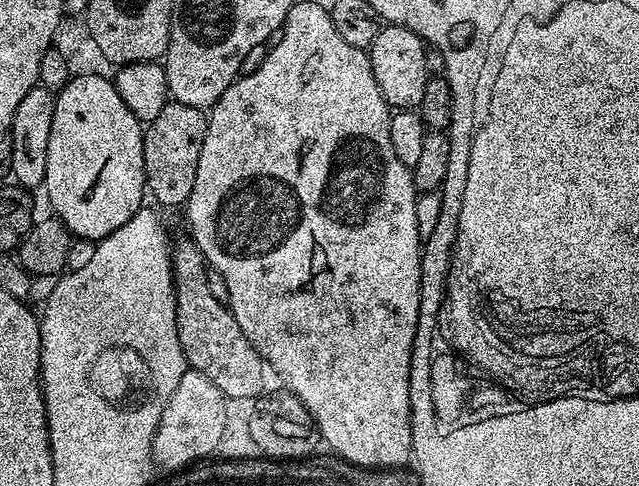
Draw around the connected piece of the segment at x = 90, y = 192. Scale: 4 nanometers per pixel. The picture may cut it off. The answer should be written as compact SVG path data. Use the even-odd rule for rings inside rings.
M82 74L71 77L70 83L60 91L57 91L54 99L54 111L52 112L52 132L48 136L48 168L46 169L46 180L44 183L44 191L50 197L50 206L57 219L63 223L78 240L101 240L107 238L112 232L116 232L116 228L120 228L120 224L124 224L138 210L143 209L144 202L142 197L147 197L146 188L146 169L144 168L144 126L139 122L128 108L128 104L124 104L124 100L120 100L120 92L116 92L113 81L109 77L101 78L98 74Z

